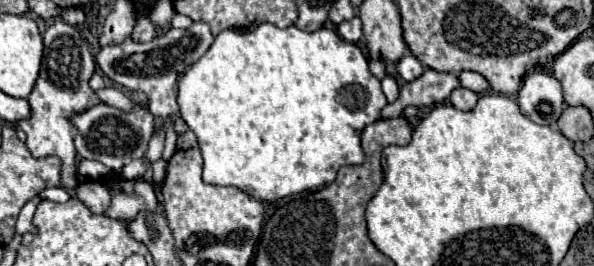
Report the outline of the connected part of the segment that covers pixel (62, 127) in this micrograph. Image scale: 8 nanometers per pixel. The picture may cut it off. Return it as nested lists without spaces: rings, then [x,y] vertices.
[[[62,20],[48,26],[44,32],[44,58],[40,76],[32,94],[28,96],[30,116],[26,120],[16,122],[16,130],[26,132],[26,146],[34,158],[44,156],[58,156],[62,160],[62,186],[66,190],[74,190],[78,184],[76,176],[76,148],[74,136],[76,126],[70,122],[74,114],[82,114],[92,106],[102,104],[102,100],[90,88],[90,76],[96,70],[96,62],[88,52],[88,44],[82,40],[76,26],[70,26]]]

